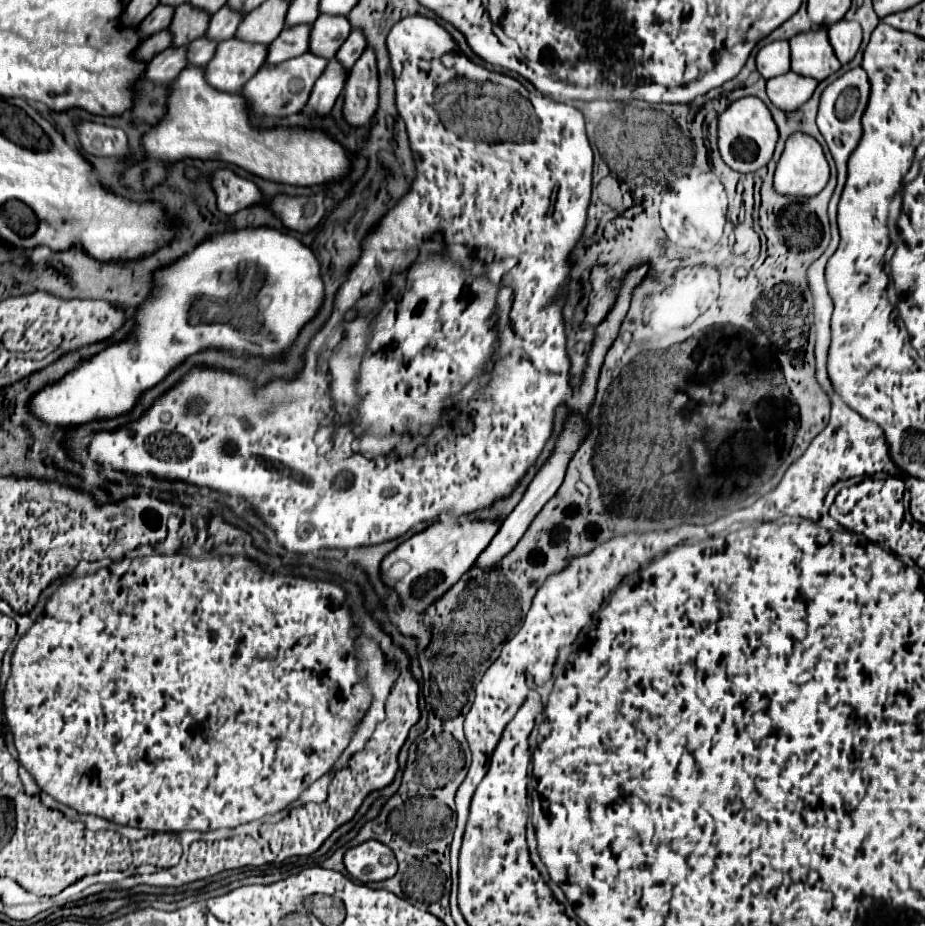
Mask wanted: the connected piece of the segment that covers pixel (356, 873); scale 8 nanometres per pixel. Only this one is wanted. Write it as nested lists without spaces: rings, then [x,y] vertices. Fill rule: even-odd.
[[[369,839],[361,845],[347,849],[347,853],[343,855],[343,863],[347,873],[361,883],[385,881],[397,871],[393,849],[377,839]]]

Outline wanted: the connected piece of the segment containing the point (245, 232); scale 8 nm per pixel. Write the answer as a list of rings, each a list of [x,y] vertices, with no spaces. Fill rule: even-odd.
[[[247,227],[247,229],[237,229],[237,231],[213,233],[209,239],[205,239],[203,243],[189,249],[183,257],[175,259],[173,263],[169,263],[169,265],[165,265],[165,267],[161,267],[153,273],[153,287],[151,287],[149,295],[143,299],[143,305],[139,305],[139,309],[135,309],[137,335],[143,335],[143,351],[141,353],[133,355],[131,337],[107,345],[103,351],[95,353],[93,357],[81,359],[77,363],[77,367],[73,371],[65,373],[59,381],[53,381],[51,385],[39,389],[39,393],[35,393],[35,397],[31,397],[31,401],[27,405],[29,413],[31,413],[31,417],[35,417],[43,423],[53,423],[53,425],[71,425],[71,423],[77,425],[77,423],[85,423],[85,421],[91,421],[91,419],[105,419],[105,417],[115,417],[115,415],[127,413],[135,405],[135,399],[139,397],[141,391],[157,385],[177,363],[181,363],[185,357],[197,353],[203,347],[223,347],[223,349],[235,351],[235,353],[255,353],[255,355],[265,355],[265,357],[281,353],[283,349],[287,349],[291,345],[291,341],[297,337],[299,329],[317,313],[317,309],[321,307],[321,301],[323,301],[323,281],[321,281],[321,275],[319,275],[319,261],[315,259],[313,251],[307,245],[303,245],[299,239],[295,239],[293,235],[287,235],[287,233],[283,233],[279,229],[273,229],[273,227]]]

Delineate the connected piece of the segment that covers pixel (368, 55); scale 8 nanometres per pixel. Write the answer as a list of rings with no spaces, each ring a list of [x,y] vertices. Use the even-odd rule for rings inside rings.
[[[365,49],[343,87],[343,119],[351,127],[367,125],[377,107],[377,61],[373,49]]]

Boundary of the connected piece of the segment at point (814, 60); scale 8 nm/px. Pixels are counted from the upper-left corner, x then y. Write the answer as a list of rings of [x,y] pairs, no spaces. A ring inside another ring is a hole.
[[[807,31],[795,35],[791,41],[791,71],[807,75],[817,81],[837,73],[841,63],[833,57],[833,47],[827,39],[827,31]]]

